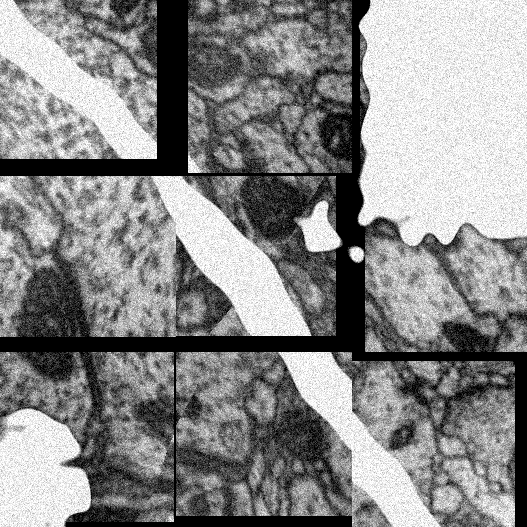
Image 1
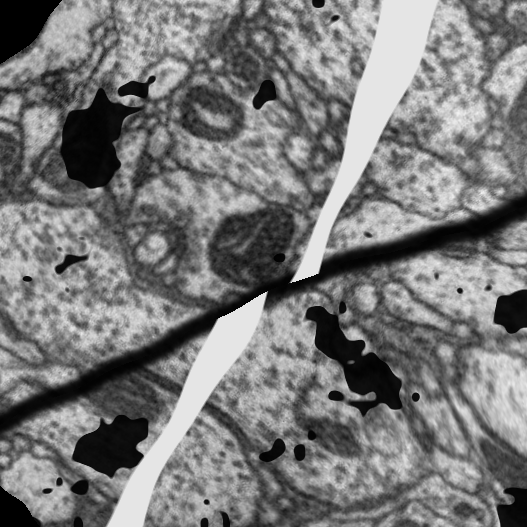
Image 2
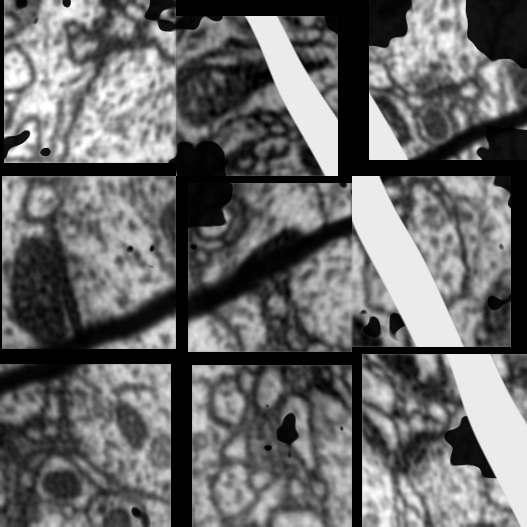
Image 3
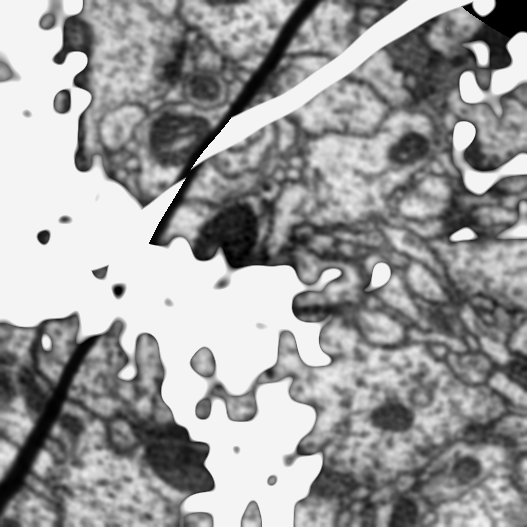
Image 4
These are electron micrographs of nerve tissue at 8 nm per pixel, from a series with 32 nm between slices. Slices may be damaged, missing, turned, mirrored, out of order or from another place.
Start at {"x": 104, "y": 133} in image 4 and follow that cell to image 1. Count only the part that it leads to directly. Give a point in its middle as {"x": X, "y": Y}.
{"x": 346, "y": 89}

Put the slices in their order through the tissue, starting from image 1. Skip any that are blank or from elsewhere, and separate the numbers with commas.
1, 2, 3, 4

